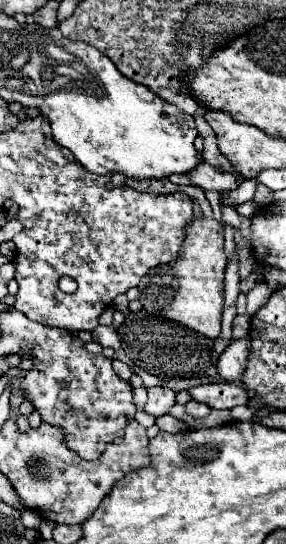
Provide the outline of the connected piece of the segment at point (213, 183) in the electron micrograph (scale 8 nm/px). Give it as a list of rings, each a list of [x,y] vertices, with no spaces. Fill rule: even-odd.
[[[207,162],[199,164],[199,168],[195,168],[195,172],[187,172],[187,178],[201,186],[205,192],[213,190],[213,192],[227,192],[227,190],[235,190],[241,184],[241,178],[237,178],[231,172],[225,172],[221,168],[215,168]]]

